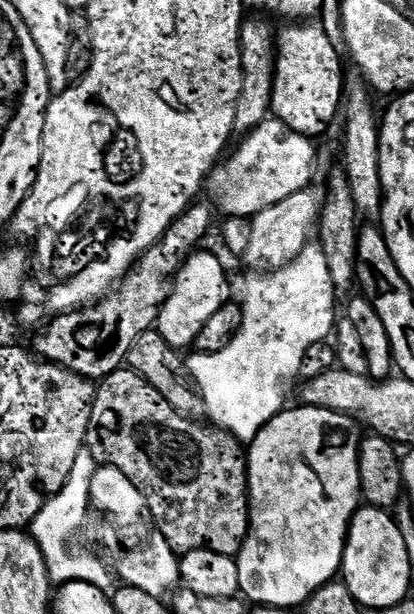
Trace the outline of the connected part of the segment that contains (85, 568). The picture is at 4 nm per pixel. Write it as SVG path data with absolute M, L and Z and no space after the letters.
M87 451L81 452L79 459L75 459L75 467L71 467L71 475L67 483L54 497L45 502L45 506L39 511L31 526L31 535L35 542L41 546L45 562L48 565L49 577L52 582L62 585L71 581L91 582L101 575L101 571L93 569L89 555L80 552L73 559L69 559L69 553L65 551L65 539L73 531L74 526L81 520L84 513L85 494L91 491L91 479L98 471L97 460Z

